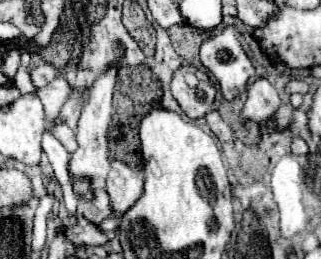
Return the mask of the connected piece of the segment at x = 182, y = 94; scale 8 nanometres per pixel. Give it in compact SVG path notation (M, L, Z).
M195 66L179 68L173 74L171 92L173 92L173 98L179 102L181 110L193 120L203 118L211 110L217 94L209 76L197 70Z

